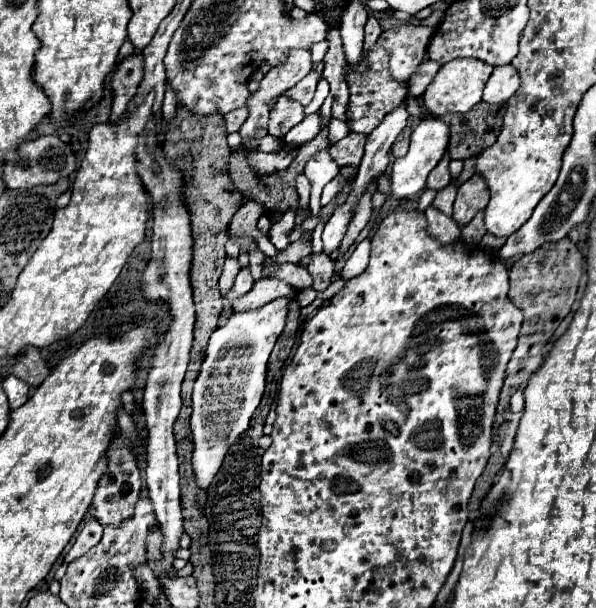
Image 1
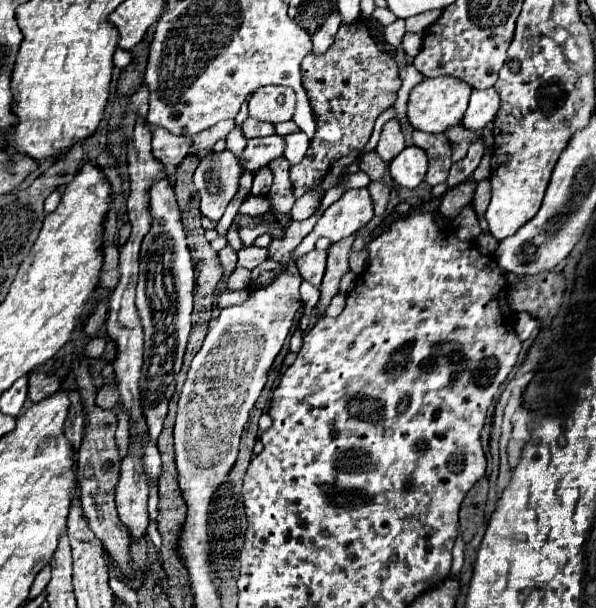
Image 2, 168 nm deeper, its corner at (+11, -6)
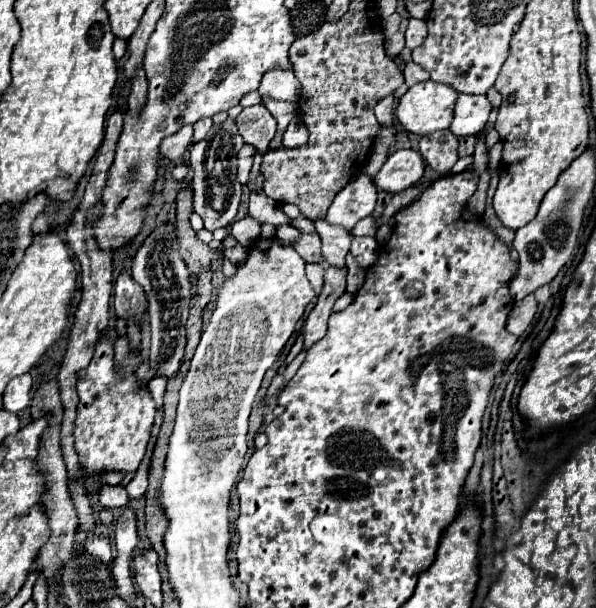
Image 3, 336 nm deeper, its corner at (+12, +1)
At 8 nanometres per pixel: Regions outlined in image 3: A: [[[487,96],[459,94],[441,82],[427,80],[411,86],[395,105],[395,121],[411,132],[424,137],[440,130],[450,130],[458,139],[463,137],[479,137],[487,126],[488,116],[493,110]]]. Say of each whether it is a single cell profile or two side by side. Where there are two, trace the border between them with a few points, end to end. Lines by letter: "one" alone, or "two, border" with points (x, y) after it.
A: two, border (459, 94), (455, 99), (452, 119), (448, 126), (449, 129)

